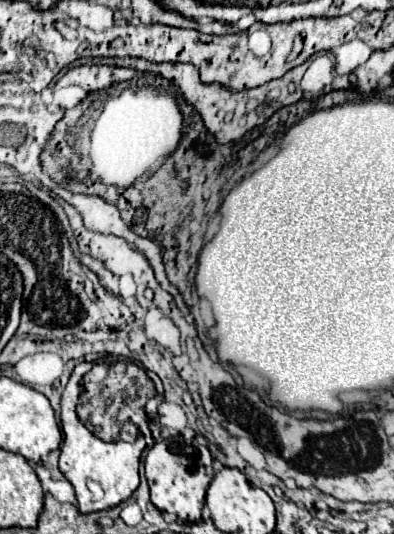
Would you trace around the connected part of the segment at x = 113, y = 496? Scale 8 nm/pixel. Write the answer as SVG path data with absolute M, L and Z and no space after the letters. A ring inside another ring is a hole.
M82 362L74 368L70 382L62 394L62 432L64 432L64 442L60 448L60 472L64 478L74 486L76 490L76 500L78 500L78 510L82 514L92 514L100 510L114 508L128 500L132 492L138 488L138 466L140 466L140 454L146 446L144 438L136 438L134 442L104 442L96 434L92 434L82 422L78 420L76 414L76 404L80 394L84 392L82 388L82 376L92 368L94 364ZM88 480L96 480L102 488L100 496L94 496L88 490Z

